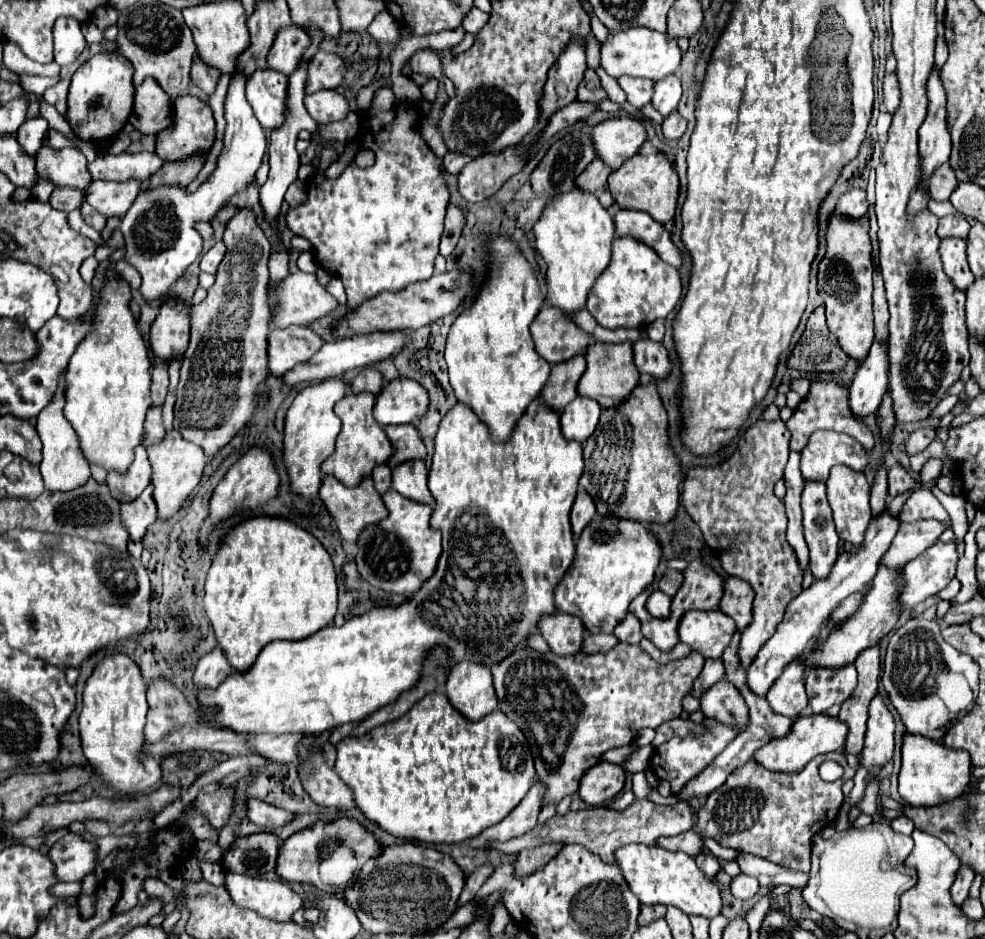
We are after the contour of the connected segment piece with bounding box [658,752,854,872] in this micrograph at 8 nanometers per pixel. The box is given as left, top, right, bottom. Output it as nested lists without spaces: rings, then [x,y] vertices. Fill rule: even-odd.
[[[842,752],[814,758],[814,762],[810,762],[802,774],[774,774],[770,770],[762,770],[758,762],[748,760],[744,766],[736,768],[720,788],[708,794],[694,826],[698,832],[688,830],[678,836],[660,838],[658,846],[672,852],[680,850],[694,858],[704,850],[702,836],[714,838],[716,842],[718,838],[724,838],[722,844],[742,854],[754,854],[796,872],[810,872],[812,838],[822,830],[824,824],[828,826],[832,820],[836,820],[844,802],[842,784],[848,778],[854,778],[854,770],[848,766]],[[824,760],[838,762],[844,768],[844,776],[836,782],[824,782],[818,774],[818,766]]]

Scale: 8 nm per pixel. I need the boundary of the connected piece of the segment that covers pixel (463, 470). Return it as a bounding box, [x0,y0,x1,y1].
[198,400,584,734]

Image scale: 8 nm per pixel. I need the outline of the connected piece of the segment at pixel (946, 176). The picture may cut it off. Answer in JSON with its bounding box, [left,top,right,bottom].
[930,162,958,202]

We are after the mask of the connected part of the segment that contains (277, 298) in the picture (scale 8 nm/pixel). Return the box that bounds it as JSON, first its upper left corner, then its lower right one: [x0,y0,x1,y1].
[268,272,338,328]

